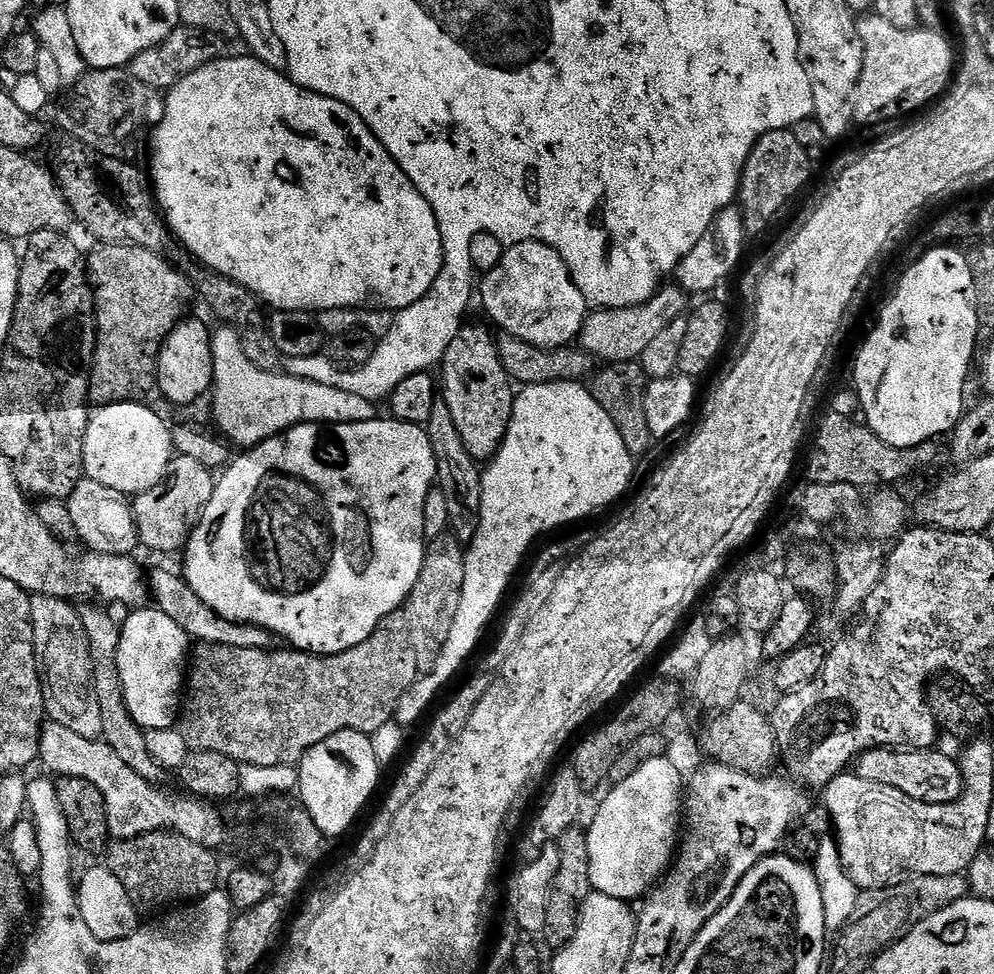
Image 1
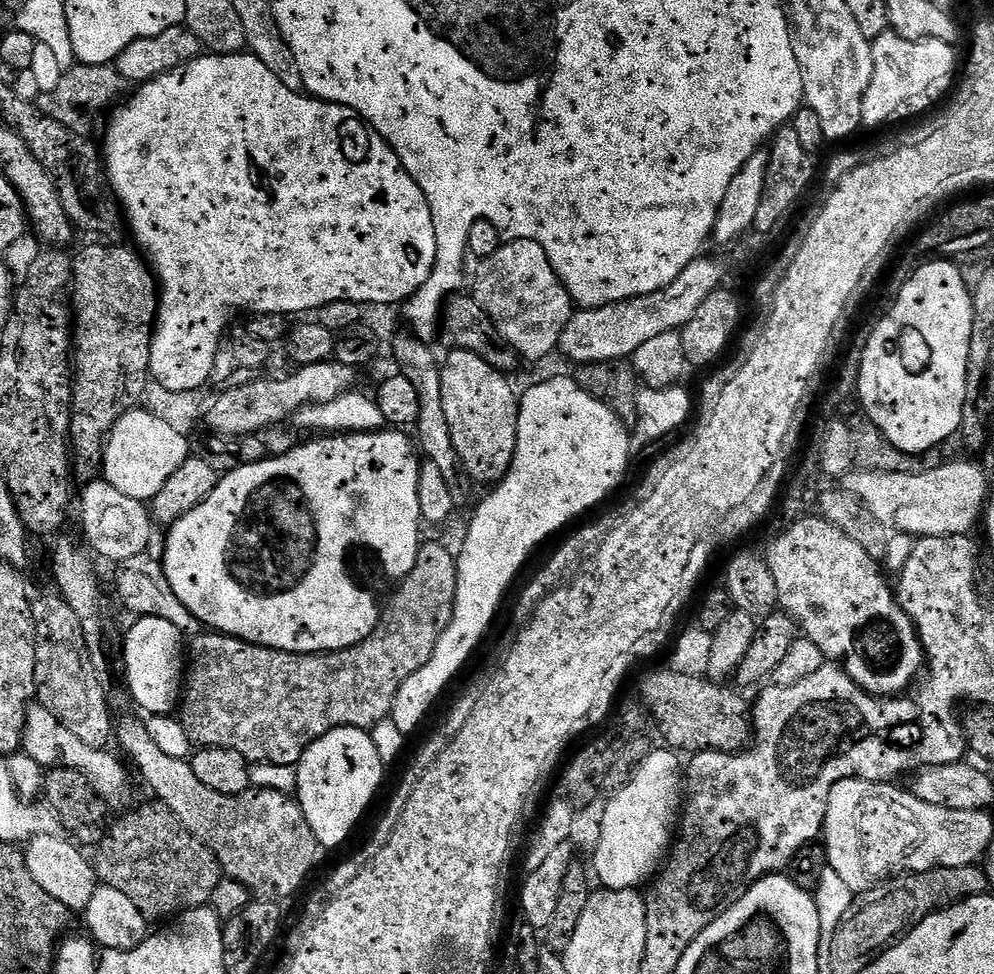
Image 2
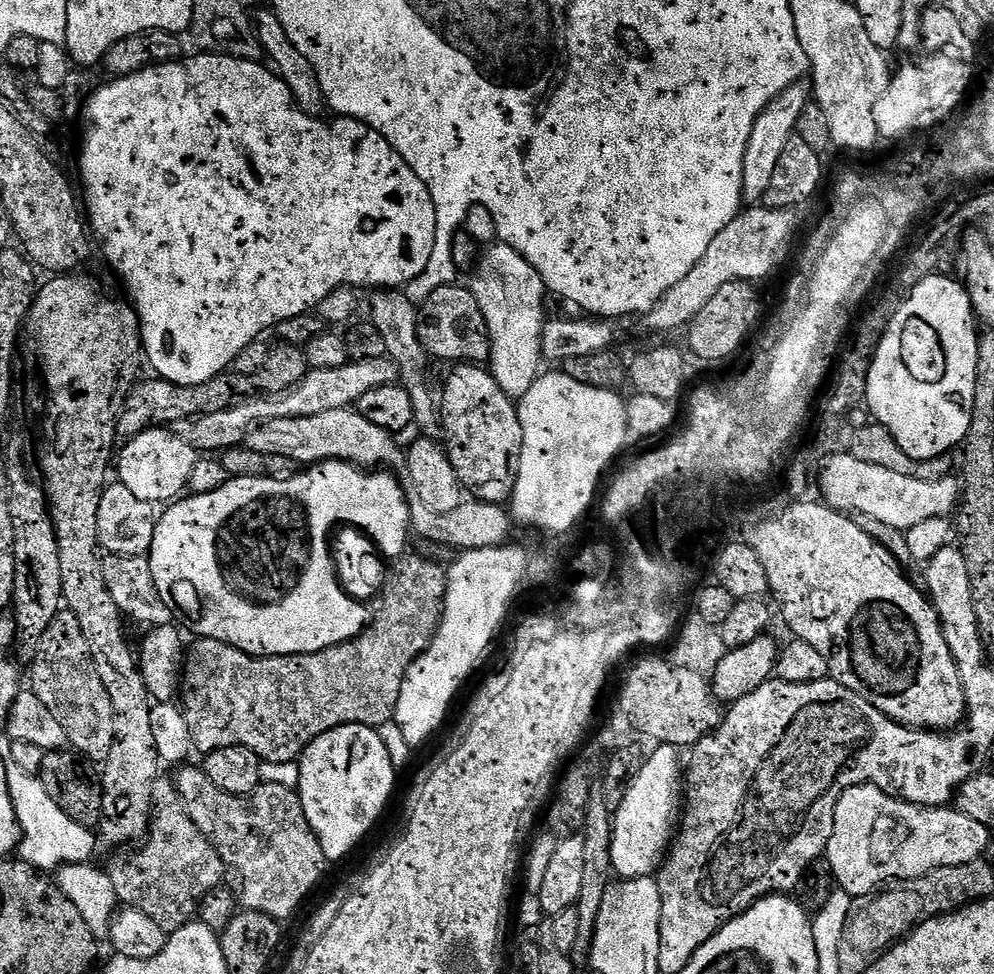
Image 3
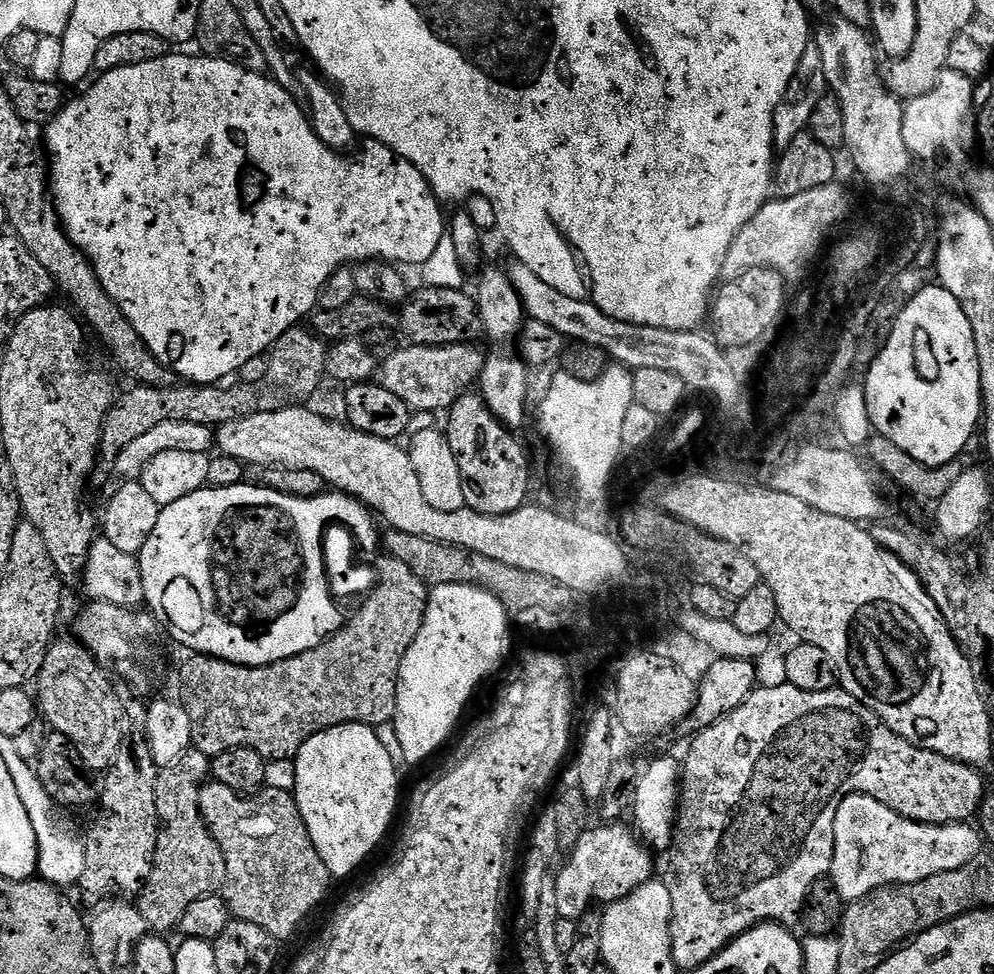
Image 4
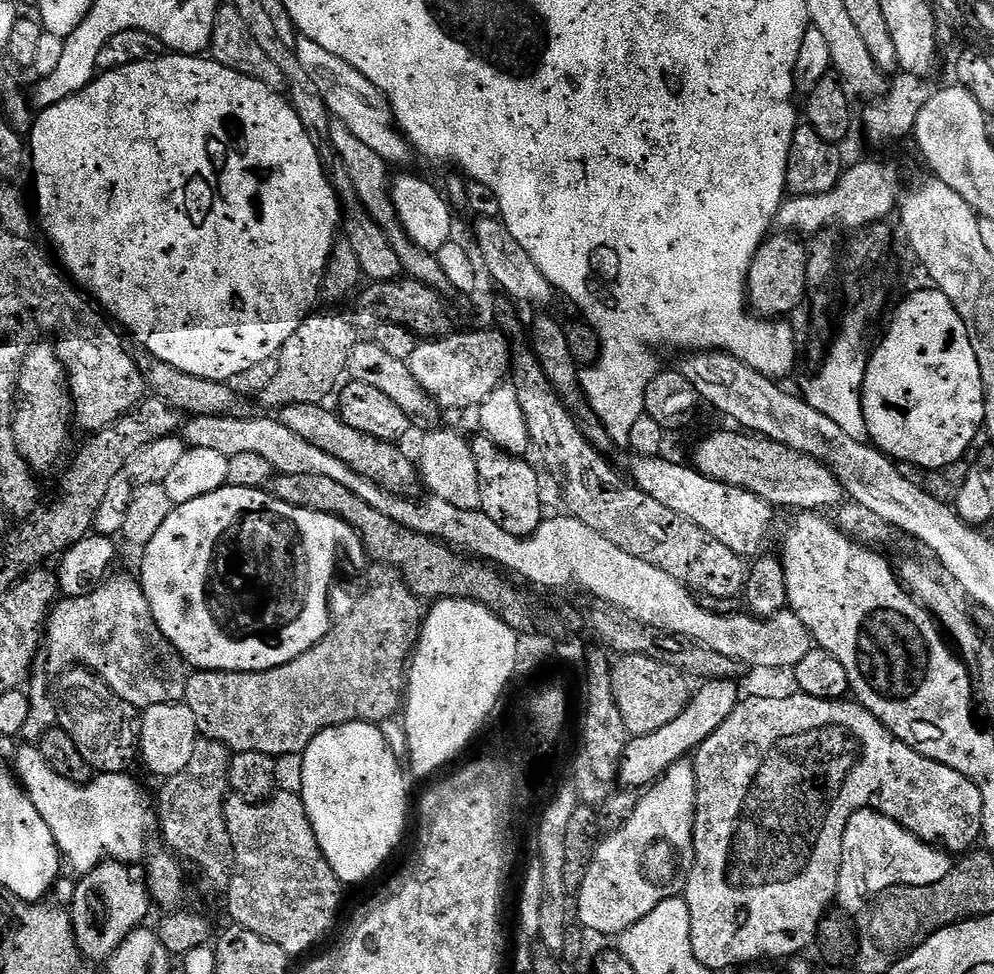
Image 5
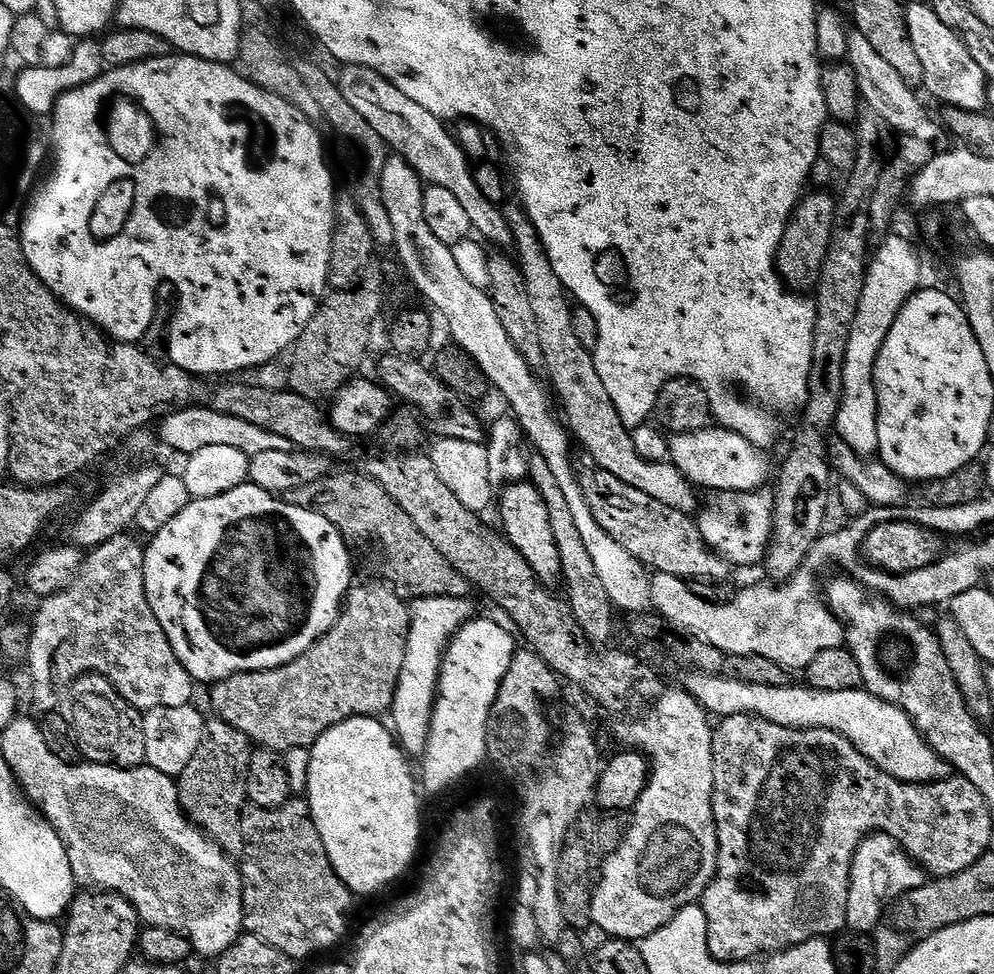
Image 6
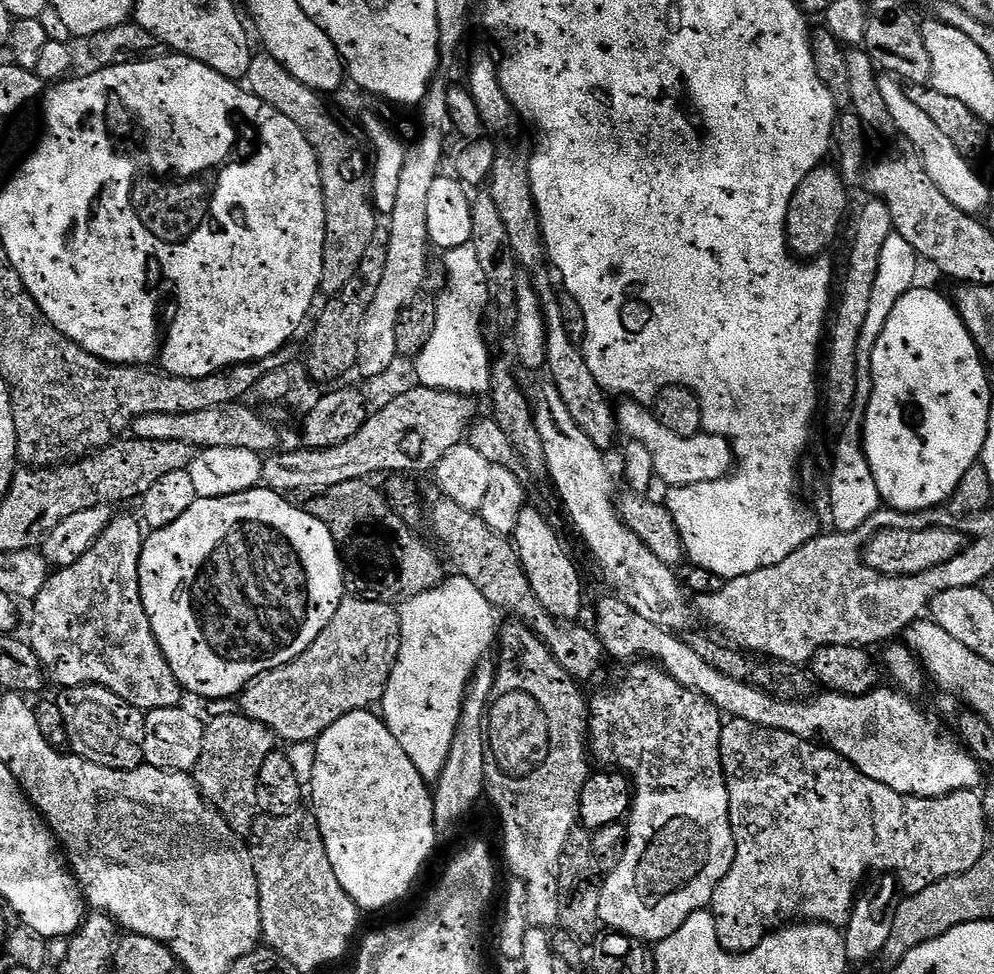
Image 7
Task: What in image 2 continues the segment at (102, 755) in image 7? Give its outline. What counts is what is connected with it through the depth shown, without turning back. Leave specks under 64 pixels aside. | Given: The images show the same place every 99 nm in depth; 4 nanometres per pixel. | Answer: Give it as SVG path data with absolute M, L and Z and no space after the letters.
M53 594L37 599L32 606L32 617L36 619L36 695L35 699L66 730L72 731L80 741L86 742L86 746L104 750L109 747L114 736L114 715L108 709L108 696L104 693L104 684L100 681L100 676L96 673L96 664L93 653L88 651L88 643L82 634L82 622L78 622L78 614L70 610L70 606L63 596Z

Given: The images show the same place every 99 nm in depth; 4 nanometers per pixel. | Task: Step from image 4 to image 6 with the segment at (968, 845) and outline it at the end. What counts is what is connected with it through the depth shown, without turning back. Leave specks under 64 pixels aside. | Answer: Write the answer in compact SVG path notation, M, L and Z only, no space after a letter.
M874 832L863 837L852 855L846 898L847 927L856 934L869 934L868 932L872 931L875 933L881 927L889 905L910 890L921 888L924 883L924 869L900 849L894 838L890 838L884 832Z

